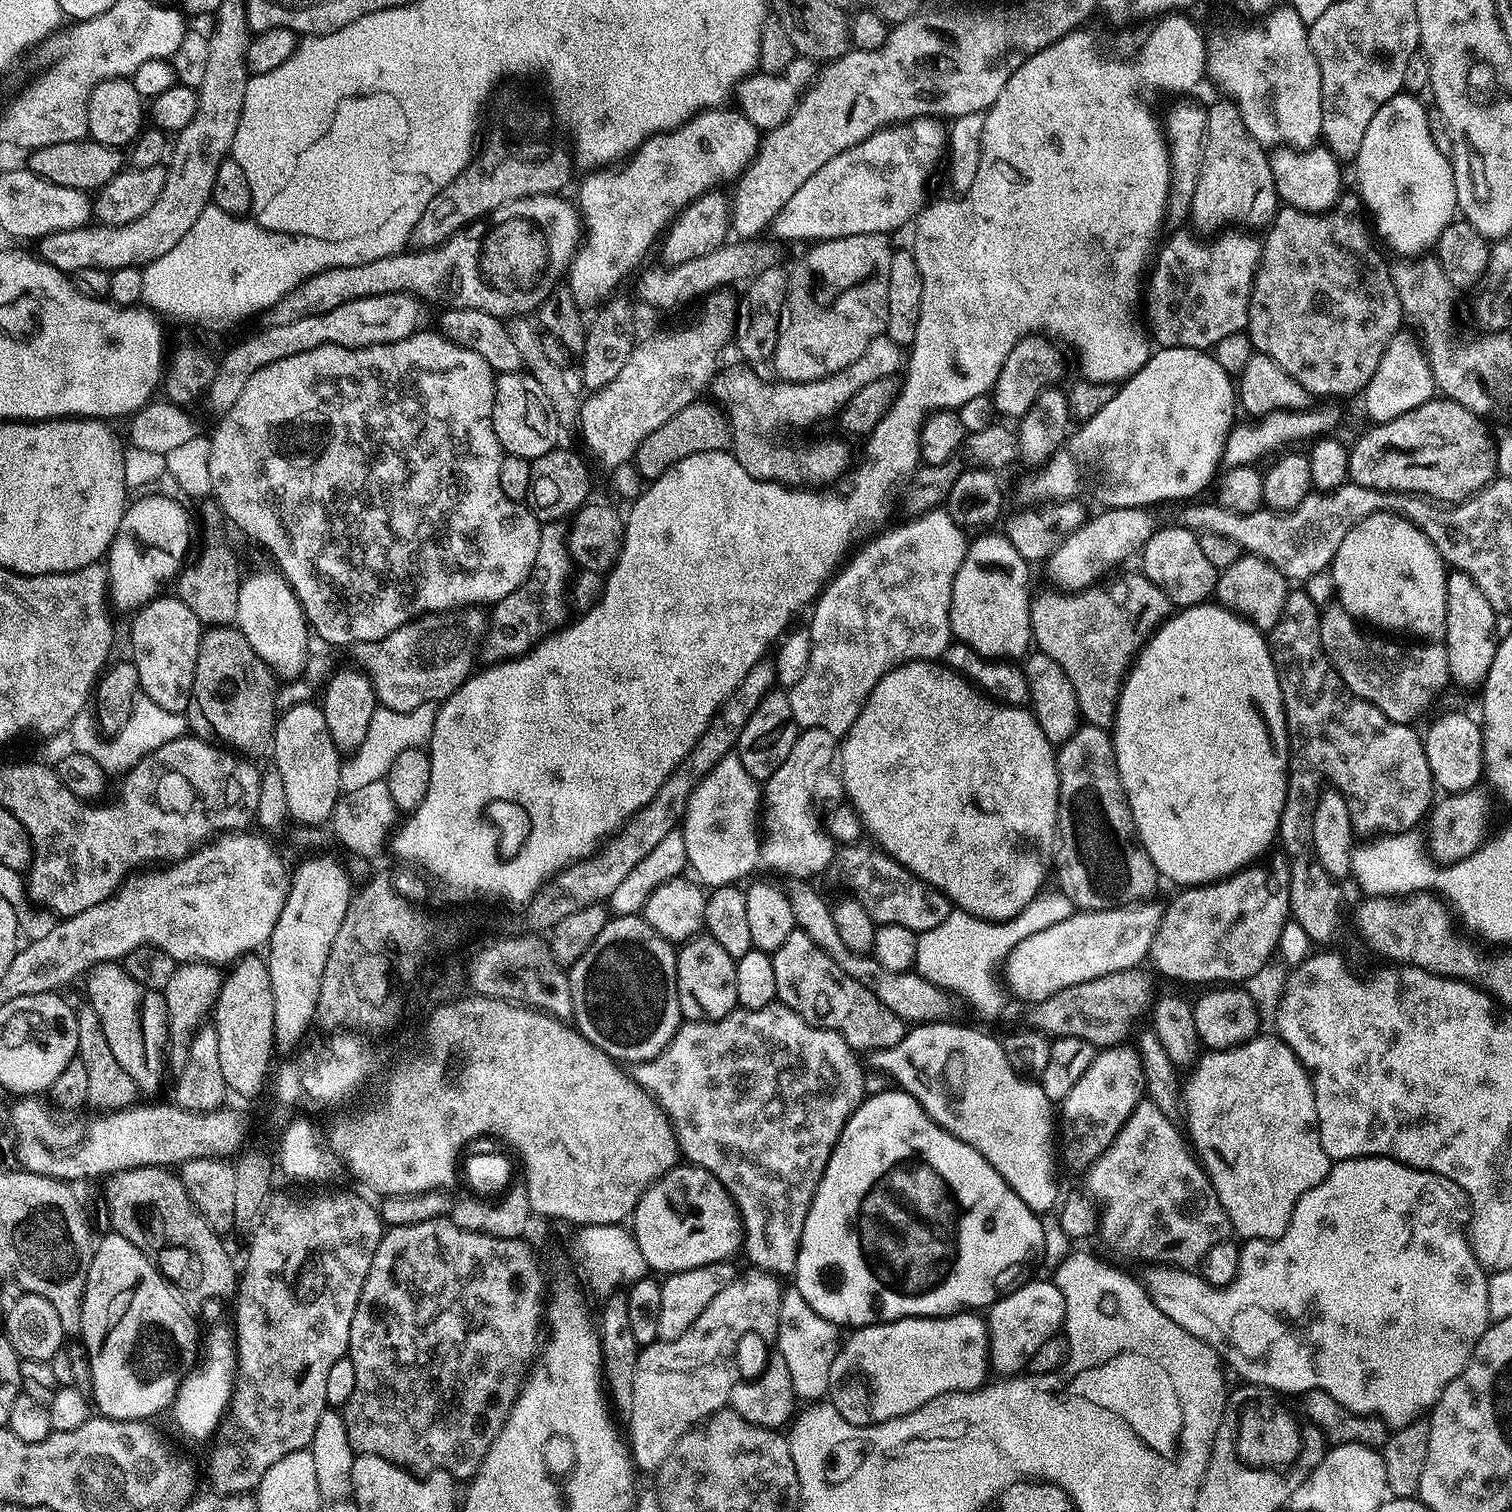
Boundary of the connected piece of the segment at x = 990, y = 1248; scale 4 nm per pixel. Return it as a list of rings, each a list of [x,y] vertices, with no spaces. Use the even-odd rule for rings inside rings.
[[[895,1091],[876,1092],[873,1096],[871,1093],[844,1124],[842,1134],[826,1162],[826,1170],[818,1182],[818,1190],[814,1194],[810,1214],[806,1214],[806,1226],[800,1239],[794,1287],[801,1292],[812,1310],[844,1330],[848,1327],[866,1328],[869,1324],[891,1324],[894,1320],[909,1318],[943,1318],[965,1310],[987,1310],[1005,1292],[1011,1292],[1025,1283],[1033,1275],[1032,1267],[1044,1255],[1039,1215],[1032,1212],[1030,1206],[1026,1206],[1026,1202],[1014,1194],[1014,1190],[1010,1190],[1002,1174],[998,1174],[998,1170],[994,1170],[994,1166],[990,1166],[990,1162],[986,1162],[978,1150],[966,1146],[966,1142],[951,1136],[945,1128],[938,1127],[909,1092]]]

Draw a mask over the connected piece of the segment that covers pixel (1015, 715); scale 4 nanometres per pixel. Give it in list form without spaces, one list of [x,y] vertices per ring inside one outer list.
[[[911,660],[882,677],[878,686],[868,695],[864,709],[854,726],[843,737],[838,748],[838,764],[844,778],[844,796],[856,809],[863,824],[863,831],[893,856],[906,870],[910,870],[931,888],[944,893],[961,912],[968,912],[983,920],[1009,920],[1022,911],[1045,887],[1044,879],[1050,876],[1054,853],[1058,847],[1056,819],[1058,818],[1057,749],[1038,726],[1036,717],[1024,706],[1009,706],[993,702],[981,694],[958,672],[936,660]]]

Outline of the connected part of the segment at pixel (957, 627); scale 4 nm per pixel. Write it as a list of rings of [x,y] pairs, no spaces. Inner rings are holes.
[[[980,534],[968,545],[968,553],[958,566],[950,598],[950,626],[959,643],[986,660],[1016,662],[1027,657],[1032,639],[1030,622],[1029,561],[1014,550],[1007,535]],[[1029,644],[1029,648],[1028,648]]]

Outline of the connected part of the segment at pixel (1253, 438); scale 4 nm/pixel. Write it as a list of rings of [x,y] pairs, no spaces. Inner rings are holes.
[[[1316,402],[1299,410],[1272,411],[1268,415],[1245,420],[1246,422],[1237,421],[1231,431],[1228,432],[1227,440],[1224,443],[1223,463],[1228,466],[1255,465],[1260,462],[1256,460],[1262,459],[1263,456],[1269,455],[1268,457],[1271,457],[1277,450],[1299,445],[1296,444],[1299,440],[1312,442],[1317,438],[1324,438],[1335,433],[1332,431],[1340,424],[1340,408],[1336,404],[1339,403]],[[1275,448],[1280,449],[1275,450]]]

